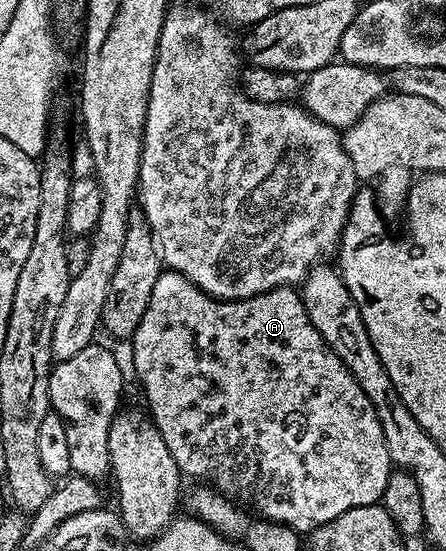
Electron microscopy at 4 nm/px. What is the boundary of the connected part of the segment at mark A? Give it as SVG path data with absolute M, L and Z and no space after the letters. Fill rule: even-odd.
M170 269L160 270L157 285L153 285L153 293L145 309L145 317L141 317L129 340L129 346L131 363L147 393L150 418L161 437L165 437L165 445L169 445L169 453L173 453L173 461L184 476L192 475L199 479L195 481L210 485L220 495L238 501L268 523L280 523L300 533L316 531L321 525L341 517L341 513L349 513L349 509L361 509L382 500L393 464L385 433L381 429L381 421L377 417L377 409L373 409L369 397L365 397L365 389L357 385L353 373L343 364L341 357L327 344L325 337L317 333L313 321L309 321L303 296L295 287L278 287L248 299L220 301L212 295L206 295L197 284L190 283L181 273Z

